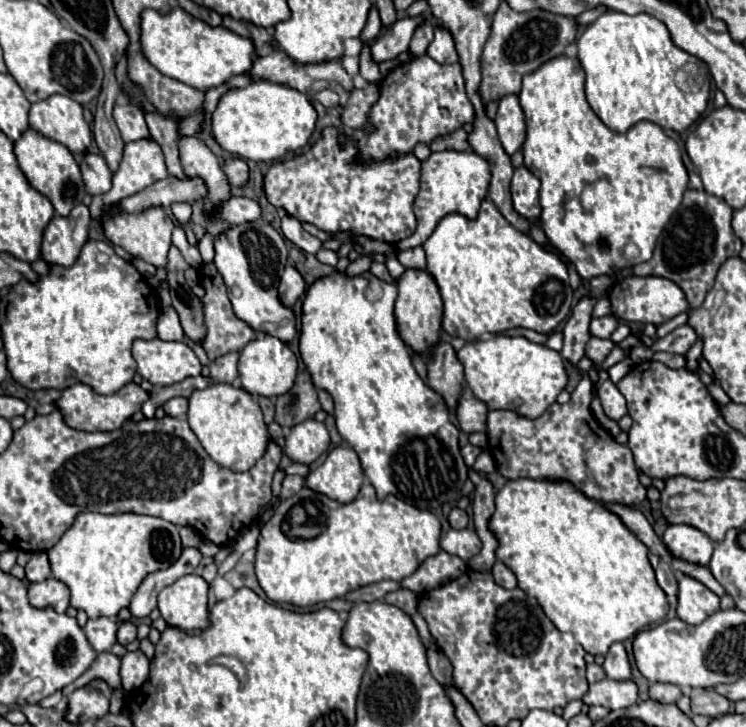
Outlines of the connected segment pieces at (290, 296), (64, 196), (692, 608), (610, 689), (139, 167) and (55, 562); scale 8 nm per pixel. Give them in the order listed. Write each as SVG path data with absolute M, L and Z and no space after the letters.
M287 266L281 276L281 282L279 282L279 300L287 308L291 308L303 292L305 292L305 282L303 282L301 274L293 266Z
M27 128L21 134L21 138L15 140L15 156L17 156L19 168L23 170L29 184L35 190L39 190L43 196L49 198L57 216L67 216L73 210L73 206L81 204L83 198L87 196L79 166L71 154L71 150L67 146L63 146L61 142L55 142L55 140L43 136L41 132Z
M681 576L677 598L677 616L687 624L701 624L719 610L719 598L695 578Z
M599 680L589 686L587 694L583 696L583 702L587 706L605 706L609 710L633 706L637 700L637 686L631 680Z
M141 138L141 140L135 140L135 142L127 142L125 150L123 150L121 166L113 174L113 188L107 194L103 194L103 198L91 198L91 204L87 202L87 208L91 212L91 226L97 226L97 216L101 214L105 204L117 204L123 198L129 198L129 196L137 194L139 190L143 190L143 188L151 186L153 182L163 180L167 176L169 176L169 172L167 172L167 166L165 166L165 156L163 156L161 146L155 140Z
M81 512L71 528L61 536L61 540L47 550L51 572L57 580L65 582L71 590L71 606L77 610L85 610L89 618L109 616L115 618L121 608L127 608L139 584L145 580L149 572L163 570L171 566L181 556L181 540L179 530L171 522L163 518L153 518L145 514L97 514L97 512Z

